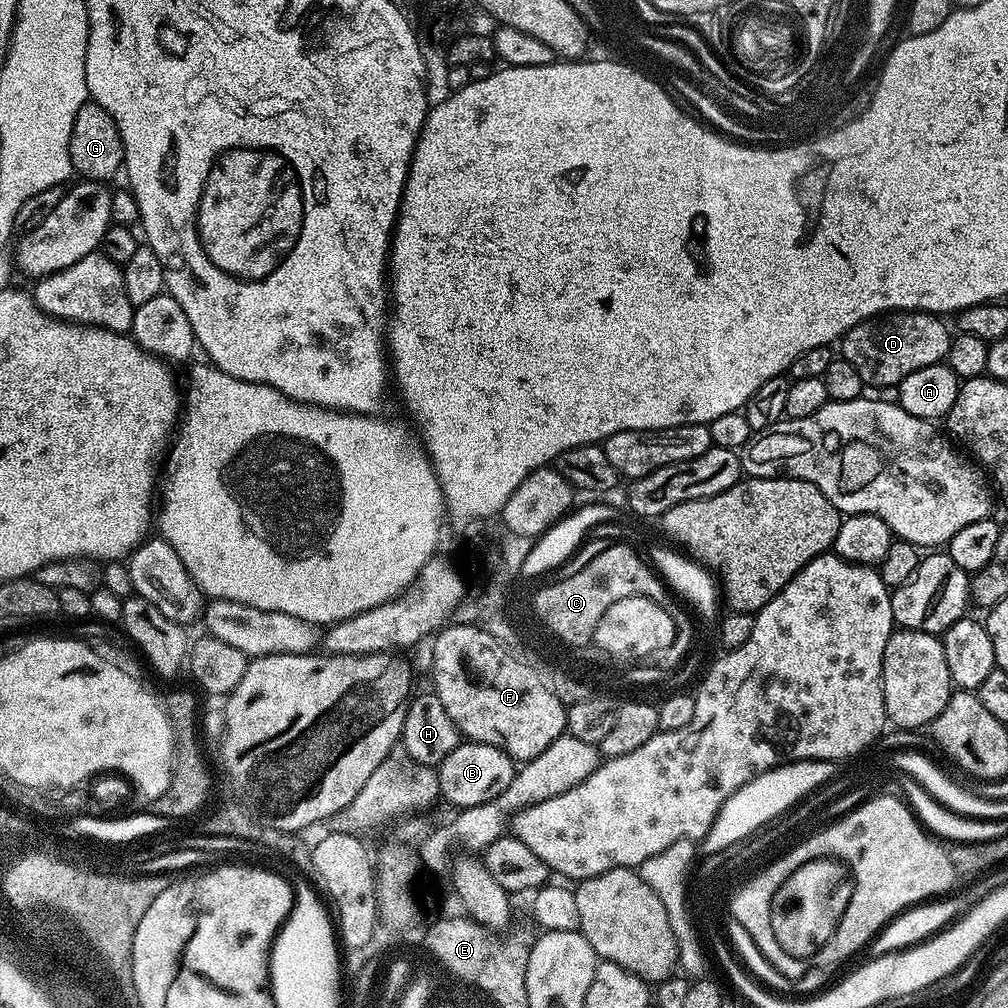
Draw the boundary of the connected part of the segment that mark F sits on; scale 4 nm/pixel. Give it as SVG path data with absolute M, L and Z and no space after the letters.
M452 622L441 627L434 639L434 691L461 737L501 748L513 760L527 762L565 735L566 706L555 696L549 681L531 663L508 652L484 628Z

